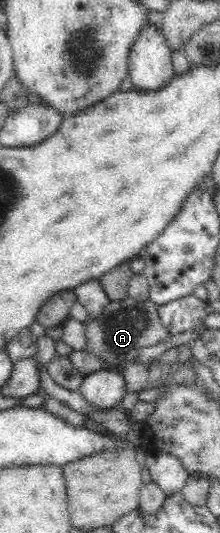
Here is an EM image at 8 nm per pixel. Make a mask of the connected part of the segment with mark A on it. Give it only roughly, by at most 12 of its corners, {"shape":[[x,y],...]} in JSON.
{"shape":[[126,298],[84,320],[83,350],[123,372],[171,334],[158,305]]}

